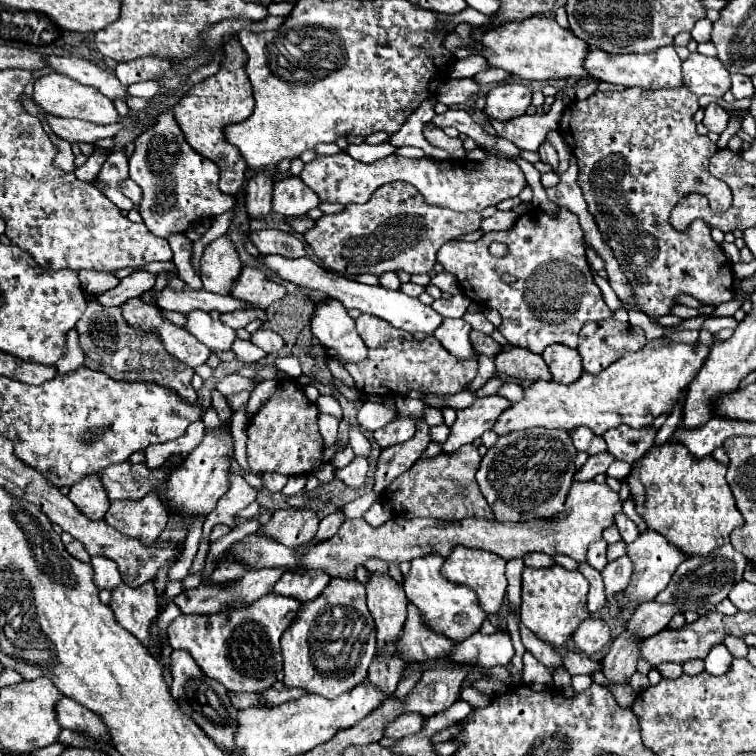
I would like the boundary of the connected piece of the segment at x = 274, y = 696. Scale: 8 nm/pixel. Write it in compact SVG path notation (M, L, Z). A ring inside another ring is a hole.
M271 687L271 689L267 689L267 691L261 693L261 695L267 699L269 705L279 705L279 703L283 703L283 701L299 699L299 697L303 697L303 695L309 695L309 691L305 691L305 689L283 689L283 691L277 691L275 687Z

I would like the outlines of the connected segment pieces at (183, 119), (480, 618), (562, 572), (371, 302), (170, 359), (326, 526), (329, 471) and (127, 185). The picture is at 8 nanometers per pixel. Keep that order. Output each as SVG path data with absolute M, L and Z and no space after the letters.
M231 39L225 45L225 59L221 61L221 67L215 75L207 77L205 81L193 85L175 105L175 119L181 127L181 131L185 133L187 143L201 153L203 157L211 159L213 163L219 165L221 169L221 179L219 179L219 189L223 189L225 193L239 193L243 179L245 179L245 161L241 157L241 153L233 147L227 145L225 137L223 137L223 127L229 123L241 123L245 121L251 113L253 113L253 91L251 91L251 83L249 77L243 69L243 61L247 59L247 55L243 53L243 47L239 45L239 39Z
M429 553L425 557L413 559L409 575L405 575L403 589L405 589L407 599L411 603L415 603L419 607L419 611L425 615L429 627L433 627L435 631L439 631L455 641L463 641L469 635L473 635L475 631L479 631L487 613L483 613L479 609L477 595L473 589L455 585L455 583L447 581L445 577L441 577L441 573L439 573L441 565L443 565L443 557L439 553Z
M551 565L543 569L525 567L521 583L523 583L521 621L541 641L563 645L571 637L571 633L577 629L577 625L589 617L589 611L587 611L589 583L579 571L567 571L561 565Z
M259 255L255 261L259 267L273 271L283 281L291 281L291 283L295 283L299 287L307 287L307 289L317 289L317 291L325 293L327 297L341 301L345 309L359 309L361 313L369 313L369 315L375 315L379 319L385 319L393 327L409 331L409 333L421 331L421 333L431 335L443 321L443 317L439 317L439 313L435 313L433 307L423 305L419 299L413 299L413 297L405 295L403 291L389 291L389 289L383 289L379 285L363 285L363 283L353 281L349 277L341 277L337 273L325 271L319 263L315 263L307 257L289 259L283 255Z
M91 297L75 327L79 333L79 345L85 353L87 369L107 373L119 381L155 381L159 385L171 385L171 389L183 393L183 397L195 397L195 389L191 387L193 369L167 353L157 333L133 329L125 321L121 307L105 307L97 301L97 297Z
M335 509L331 515L327 515L325 519L321 519L315 541L321 541L323 537L333 537L333 535L337 533L337 529L341 527L341 523L343 523L343 521L345 521L343 511L341 511L341 509Z
M327 461L327 463L319 465L313 475L319 479L319 483L331 483L331 481L333 481L333 475L335 475L335 469L333 469L333 465Z
M131 179L123 181L121 191L123 191L123 195L125 195L125 197L129 197L129 199L133 201L133 205L139 205L139 203L141 203L141 199L143 199L143 193L141 193L139 185L137 185L135 181L131 181Z

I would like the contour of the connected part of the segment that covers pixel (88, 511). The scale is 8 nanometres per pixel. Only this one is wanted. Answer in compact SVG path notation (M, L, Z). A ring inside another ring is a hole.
M91 473L89 477L83 477L75 485L71 485L69 499L79 507L81 513L85 513L89 519L103 519L103 515L109 509L109 497L103 487L103 481L99 475Z

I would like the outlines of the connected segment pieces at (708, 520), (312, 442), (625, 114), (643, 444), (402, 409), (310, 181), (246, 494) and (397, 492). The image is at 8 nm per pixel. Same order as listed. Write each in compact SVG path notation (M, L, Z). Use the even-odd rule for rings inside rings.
M665 443L653 447L643 459L641 467L633 469L627 477L631 495L637 503L637 513L645 519L647 527L661 533L673 547L687 557L707 555L713 549L729 543L733 529L743 525L733 493L725 481L727 467L713 457L693 457L681 443Z
M281 381L275 395L251 417L247 425L247 463L255 473L303 475L321 463L323 437L317 427L317 407L307 401L297 381Z
M685 87L655 91L611 89L607 93L595 93L585 101L573 101L565 107L565 113L559 121L559 133L577 159L577 181L597 221L597 227L601 229L603 239L609 241L615 257L619 257L627 277L631 277L633 289L639 293L639 301L643 301L643 309L647 309L647 315L652 320L659 315L670 314L675 297L681 293L687 293L711 307L735 299L733 263L723 253L721 245L711 239L711 227L705 221L695 219L691 227L681 233L669 223L675 203L691 193L705 195L713 211L727 211L731 207L729 185L707 171L709 159L717 147L707 135L699 135L695 131L693 115L697 109L697 97Z
M619 425L619 427L607 429L607 433L603 433L603 439L611 455L633 465L637 459L645 455L647 449L651 449L655 431L631 429L627 425Z
M407 395L395 397L395 405L397 405L397 419L391 421L389 425L385 425L383 429L373 431L373 439L383 449L387 445L397 445L397 443L409 441L417 431L417 421L421 421L425 417L425 409L429 409L429 405L425 401L411 399Z
M345 151L333 157L317 157L313 163L307 163L299 175L317 195L321 201L327 203L365 203L385 183L391 181L407 181L423 193L427 203L443 205L455 211L483 211L489 205L497 205L503 199L517 197L521 189L527 185L523 171L517 163L489 157L483 163L473 163L469 159L459 161L427 161L427 159L405 159L399 155L389 155L375 163L361 163L349 157Z
M229 471L229 491L219 499L216 508L205 518L199 550L190 568L191 574L204 570L213 527L217 524L226 524L234 529L237 526L235 523L237 511L241 511L253 503L255 497L257 497L257 493L251 491L251 487L247 485L245 479L241 475Z
M467 443L455 453L439 453L431 459L419 459L407 473L389 483L389 487L381 493L381 499L385 499L393 513L403 519L431 517L439 521L463 521L467 517L483 517L493 521L495 515L487 505L483 493L479 493L475 479L477 469L479 451L473 443Z

